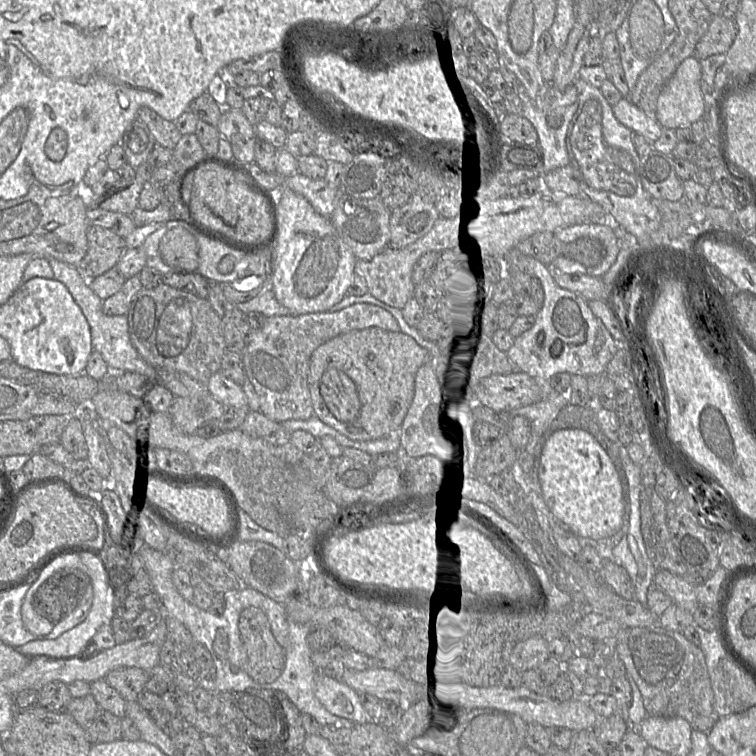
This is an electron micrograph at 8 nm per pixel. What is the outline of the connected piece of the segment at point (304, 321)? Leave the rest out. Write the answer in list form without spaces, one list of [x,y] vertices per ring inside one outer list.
[[[366,303],[353,304],[336,312],[272,316],[266,319],[261,329],[250,329],[249,341],[240,356],[246,378],[258,396],[260,412],[278,423],[287,420],[307,420],[314,416],[308,387],[313,352],[323,343],[339,335],[369,327],[400,331],[397,320],[390,312]]]

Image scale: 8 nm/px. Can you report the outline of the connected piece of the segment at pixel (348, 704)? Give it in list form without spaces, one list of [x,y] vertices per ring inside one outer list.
[[[317,674],[315,696],[331,714],[337,717],[356,724],[370,721],[361,704],[359,694],[341,679]]]

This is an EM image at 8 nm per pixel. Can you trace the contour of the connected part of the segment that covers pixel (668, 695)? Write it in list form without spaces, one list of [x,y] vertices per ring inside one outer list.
[[[657,623],[645,627],[622,627],[613,640],[615,654],[638,686],[647,715],[682,717],[693,730],[708,733],[717,721],[714,694],[705,655],[699,645]]]

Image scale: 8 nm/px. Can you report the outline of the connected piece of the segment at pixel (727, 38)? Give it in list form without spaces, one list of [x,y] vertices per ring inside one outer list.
[[[713,15],[707,32],[696,44],[693,56],[702,60],[714,54],[726,53],[737,34],[734,18]]]

